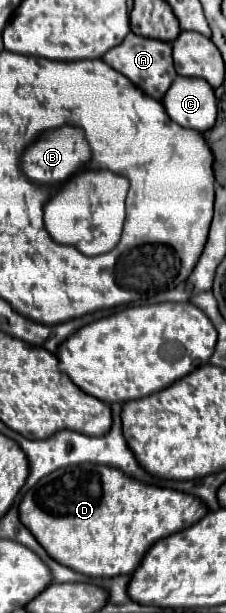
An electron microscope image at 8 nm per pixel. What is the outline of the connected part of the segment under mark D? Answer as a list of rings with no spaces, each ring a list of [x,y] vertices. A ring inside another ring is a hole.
[[[84,463],[40,479],[24,493],[18,513],[20,523],[64,567],[88,577],[116,577],[132,575],[156,539],[192,527],[206,515],[206,507],[194,495],[144,485],[114,467]]]

